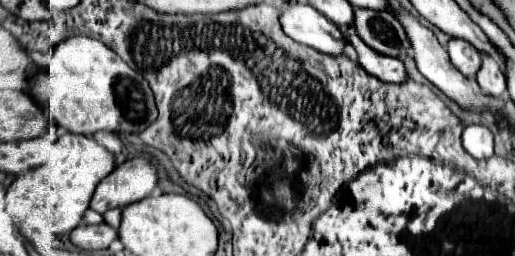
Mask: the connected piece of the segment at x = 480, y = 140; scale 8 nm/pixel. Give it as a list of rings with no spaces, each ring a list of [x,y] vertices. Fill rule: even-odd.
[[[472,124],[464,128],[462,144],[468,154],[474,158],[490,158],[494,156],[494,136],[492,132],[482,124]]]

